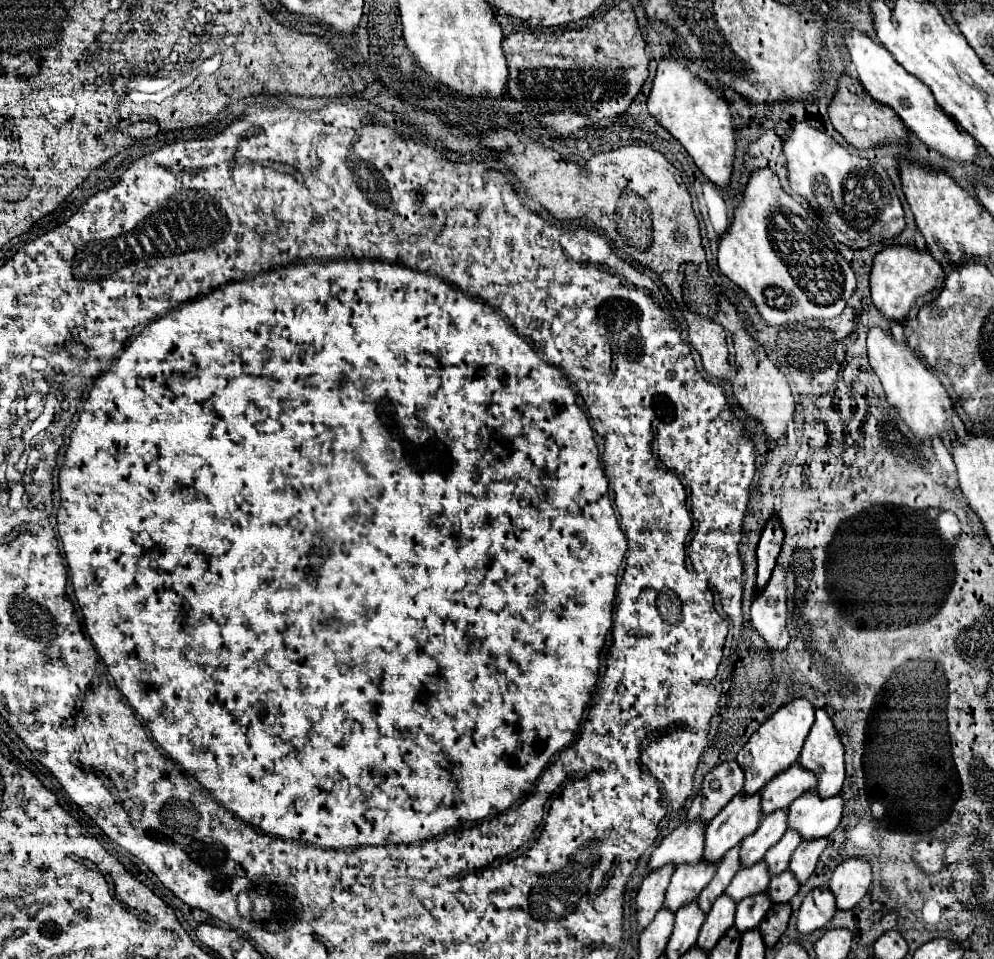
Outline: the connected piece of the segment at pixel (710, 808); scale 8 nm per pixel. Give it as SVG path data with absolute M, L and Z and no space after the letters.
M724 762L712 768L704 778L704 784L694 798L692 808L688 810L688 822L700 820L708 824L736 794L740 794L742 784L744 772L738 762Z

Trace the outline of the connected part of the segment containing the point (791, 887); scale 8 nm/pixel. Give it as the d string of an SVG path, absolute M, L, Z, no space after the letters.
M786 872L786 874L780 874L780 876L770 880L766 894L768 894L770 902L784 904L798 892L798 888L800 888L800 884L792 878L792 872Z

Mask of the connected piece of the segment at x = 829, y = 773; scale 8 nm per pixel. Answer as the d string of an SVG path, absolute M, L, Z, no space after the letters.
M816 710L816 720L804 742L798 764L818 778L818 796L840 794L844 782L844 746L824 710Z

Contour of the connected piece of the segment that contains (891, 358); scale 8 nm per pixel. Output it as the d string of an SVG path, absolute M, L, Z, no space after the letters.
M872 328L868 332L868 360L884 386L888 404L898 410L902 422L914 432L914 436L924 444L932 444L934 438L940 438L946 448L952 448L952 442L958 440L952 422L954 404L934 370L928 370L914 350L896 342L892 334L886 334L880 328Z

